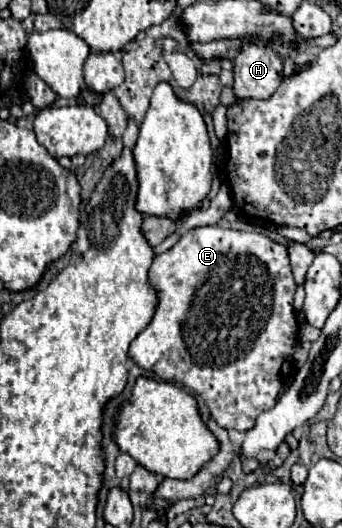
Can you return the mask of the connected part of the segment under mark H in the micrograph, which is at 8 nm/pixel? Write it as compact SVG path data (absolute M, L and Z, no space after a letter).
M247 45L233 65L237 99L269 99L283 79L283 61L273 49L263 49L263 45Z

